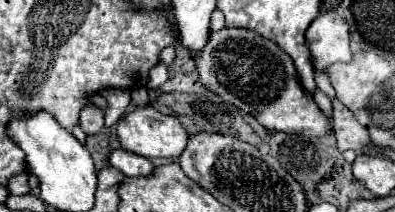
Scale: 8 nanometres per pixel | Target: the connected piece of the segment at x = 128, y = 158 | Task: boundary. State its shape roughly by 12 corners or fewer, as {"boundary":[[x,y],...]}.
{"boundary":[[122,147],[110,151],[110,165],[128,177],[150,175],[154,165]]}

